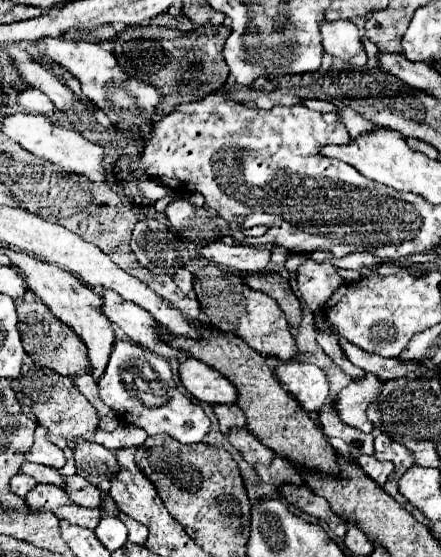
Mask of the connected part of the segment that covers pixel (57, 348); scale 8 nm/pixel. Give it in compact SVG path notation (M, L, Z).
M17 302L17 312L19 312L19 332L23 338L23 348L33 358L35 364L51 368L65 378L77 378L77 374L89 372L89 358L85 344L43 302Z

